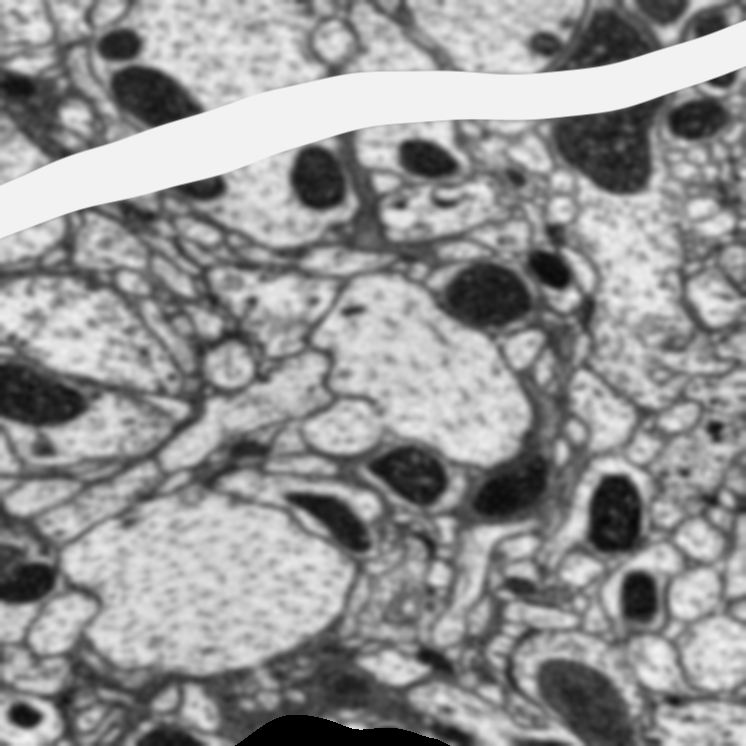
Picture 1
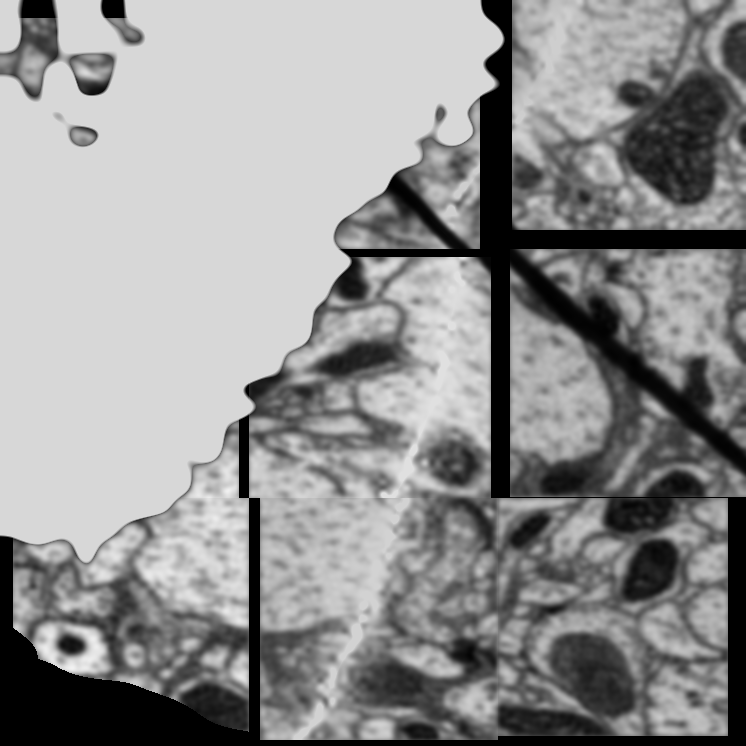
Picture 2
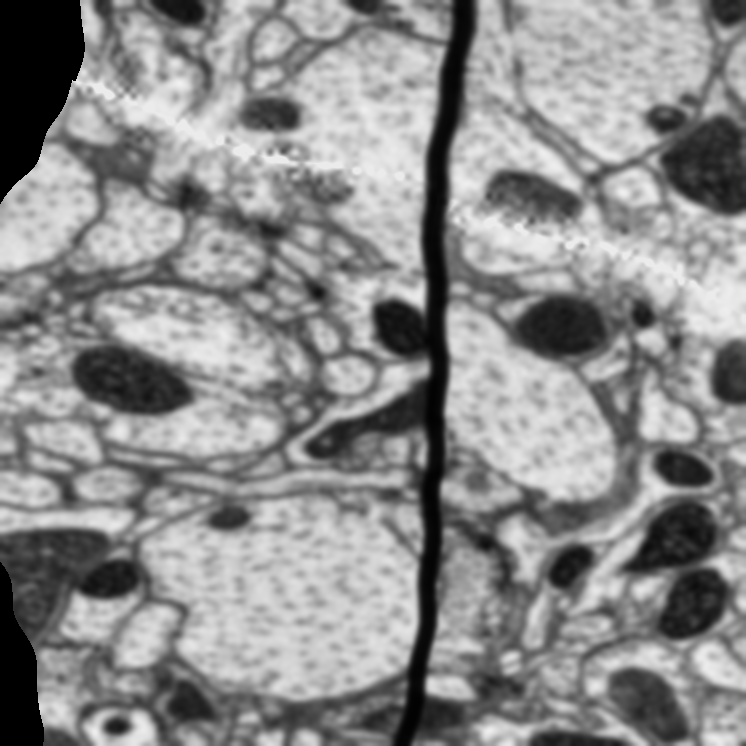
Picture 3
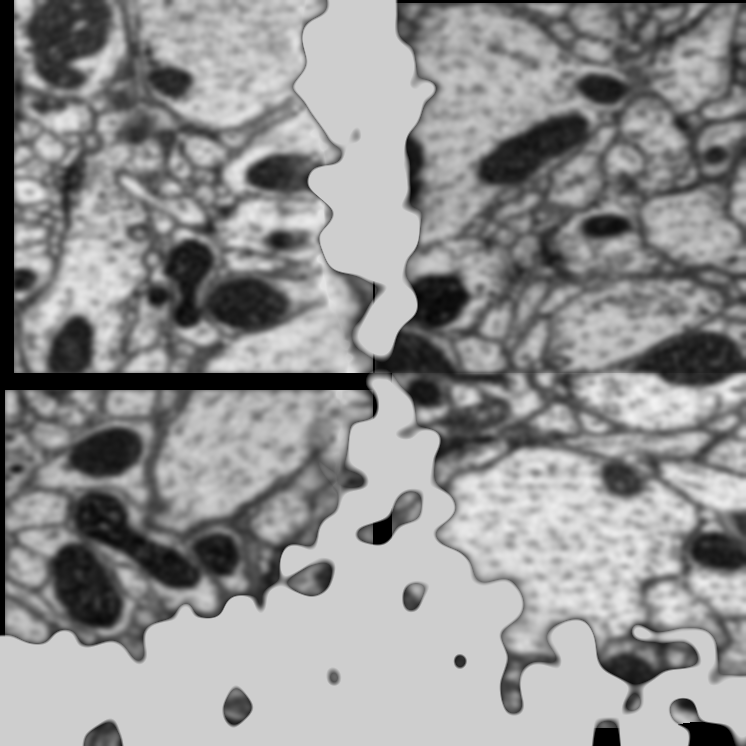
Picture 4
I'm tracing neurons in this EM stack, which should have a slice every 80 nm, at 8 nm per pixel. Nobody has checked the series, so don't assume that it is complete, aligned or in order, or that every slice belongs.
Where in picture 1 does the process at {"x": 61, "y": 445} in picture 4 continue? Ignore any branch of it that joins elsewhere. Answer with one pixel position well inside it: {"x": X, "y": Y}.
{"x": 680, "y": 417}

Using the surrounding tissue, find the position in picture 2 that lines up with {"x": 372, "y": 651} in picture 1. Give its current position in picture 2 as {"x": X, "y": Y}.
{"x": 414, "y": 647}

